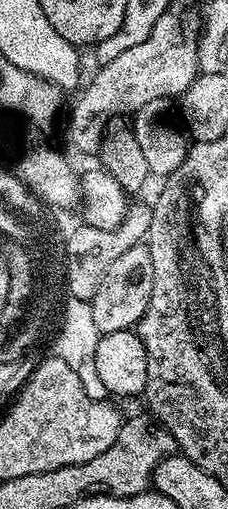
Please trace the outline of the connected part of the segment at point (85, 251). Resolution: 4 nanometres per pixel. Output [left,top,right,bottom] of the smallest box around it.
[66,202,153,301]

